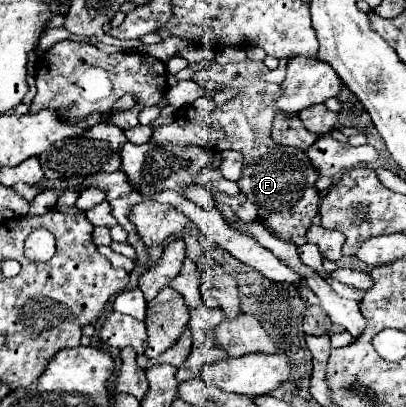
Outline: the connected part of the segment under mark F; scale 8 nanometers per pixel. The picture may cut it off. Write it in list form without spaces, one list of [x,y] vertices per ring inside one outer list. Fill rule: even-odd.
[[[245,60],[239,64],[211,64],[207,70],[193,76],[193,80],[225,84],[225,90],[237,88],[241,94],[231,102],[217,106],[211,114],[187,107],[183,116],[175,119],[172,124],[155,128],[151,142],[154,146],[164,146],[166,142],[171,142],[179,146],[209,146],[219,152],[241,152],[247,164],[237,184],[239,190],[257,206],[257,220],[279,240],[301,246],[305,244],[305,232],[309,230],[311,220],[319,210],[319,192],[315,188],[319,174],[313,170],[313,164],[303,150],[281,152],[277,142],[271,138],[271,124],[275,118],[271,106],[281,86],[263,82],[259,76],[265,72],[269,72],[267,66],[255,60]]]

